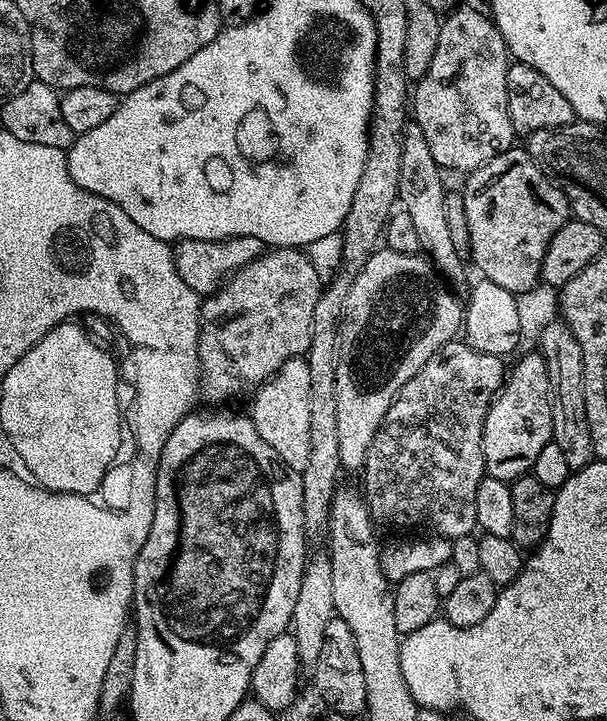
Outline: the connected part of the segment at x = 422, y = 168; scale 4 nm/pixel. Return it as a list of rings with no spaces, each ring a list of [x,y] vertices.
[[[415,122],[408,123],[404,128],[402,142],[398,204],[402,211],[410,214],[410,219],[414,222],[423,255],[431,260],[432,267],[445,281],[455,285],[454,283],[460,284],[464,280],[466,260],[458,254],[453,239],[450,238],[450,227],[446,222],[446,187],[444,188],[444,180],[440,176],[443,176],[442,170],[434,162],[434,154],[430,154],[430,145],[426,142],[426,134],[422,134],[422,126]]]

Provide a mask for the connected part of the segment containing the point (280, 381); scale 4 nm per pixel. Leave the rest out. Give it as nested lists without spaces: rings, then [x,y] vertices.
[[[295,356],[287,360],[266,383],[256,389],[251,400],[250,415],[258,434],[262,434],[262,442],[278,454],[287,468],[304,472],[310,459],[310,366],[307,359]]]

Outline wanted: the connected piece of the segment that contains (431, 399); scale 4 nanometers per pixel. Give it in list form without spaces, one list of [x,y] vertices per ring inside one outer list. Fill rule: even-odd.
[[[454,339],[442,346],[434,358],[430,358],[430,362],[426,362],[426,366],[422,366],[406,386],[402,386],[390,410],[386,410],[386,418],[382,418],[378,434],[374,434],[374,442],[370,442],[362,469],[362,495],[373,521],[385,520],[400,528],[429,528],[429,533],[451,541],[460,536],[471,536],[477,531],[474,498],[486,475],[482,430],[488,405],[504,386],[504,364],[501,357],[479,352],[466,342]]]

